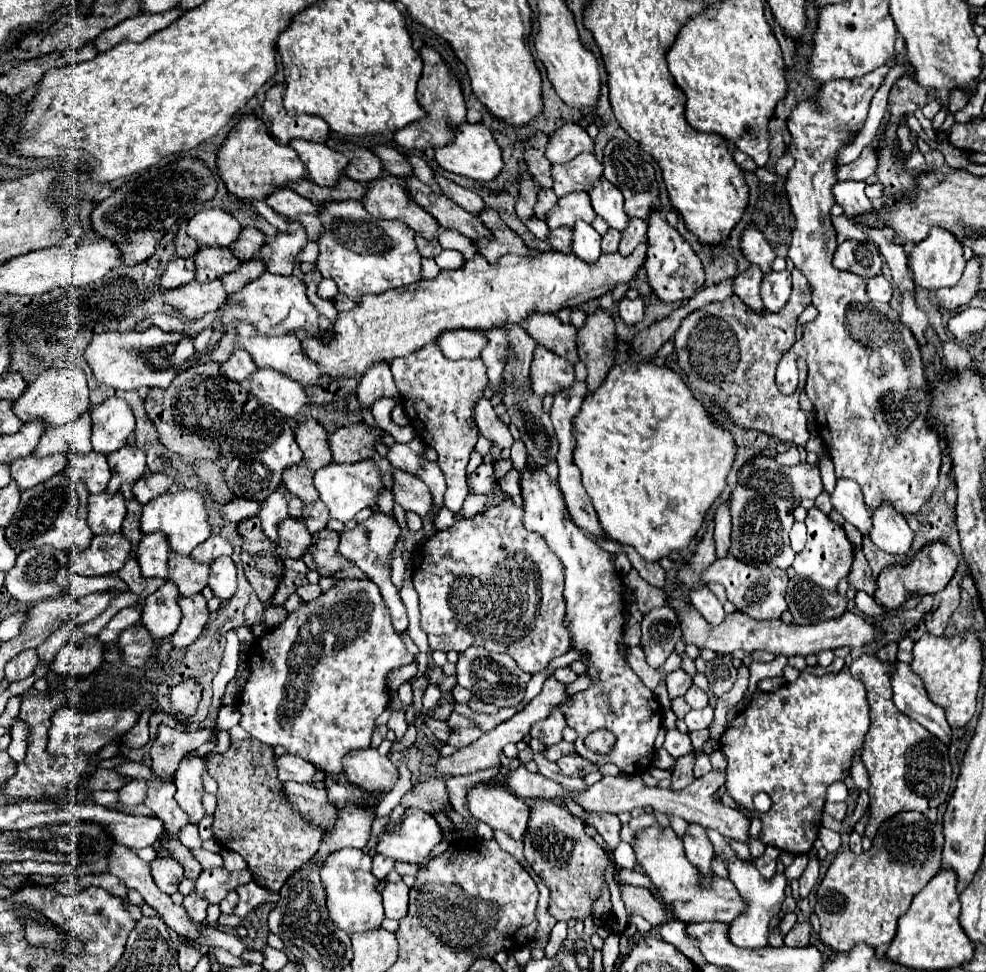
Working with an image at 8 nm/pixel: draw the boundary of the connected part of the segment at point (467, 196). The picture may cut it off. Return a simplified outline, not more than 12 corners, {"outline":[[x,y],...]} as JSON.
{"outline":[[436,176],[442,192],[464,210],[476,214],[486,210],[474,190]]}

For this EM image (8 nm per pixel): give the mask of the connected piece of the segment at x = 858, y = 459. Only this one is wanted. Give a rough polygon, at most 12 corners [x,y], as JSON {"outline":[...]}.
{"outline":[[890,66],[788,116],[792,348],[836,478],[916,514],[940,440],[910,328],[836,270],[836,152]]}

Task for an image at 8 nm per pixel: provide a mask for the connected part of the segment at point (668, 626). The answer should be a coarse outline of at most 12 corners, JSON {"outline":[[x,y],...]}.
{"outline":[[670,606],[642,620],[642,648],[652,668],[664,664],[680,640]]}

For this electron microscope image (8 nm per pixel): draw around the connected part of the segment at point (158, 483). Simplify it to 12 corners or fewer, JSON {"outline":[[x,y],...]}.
{"outline":[[148,474],[134,484],[134,496],[140,504],[164,494],[172,478]]}

